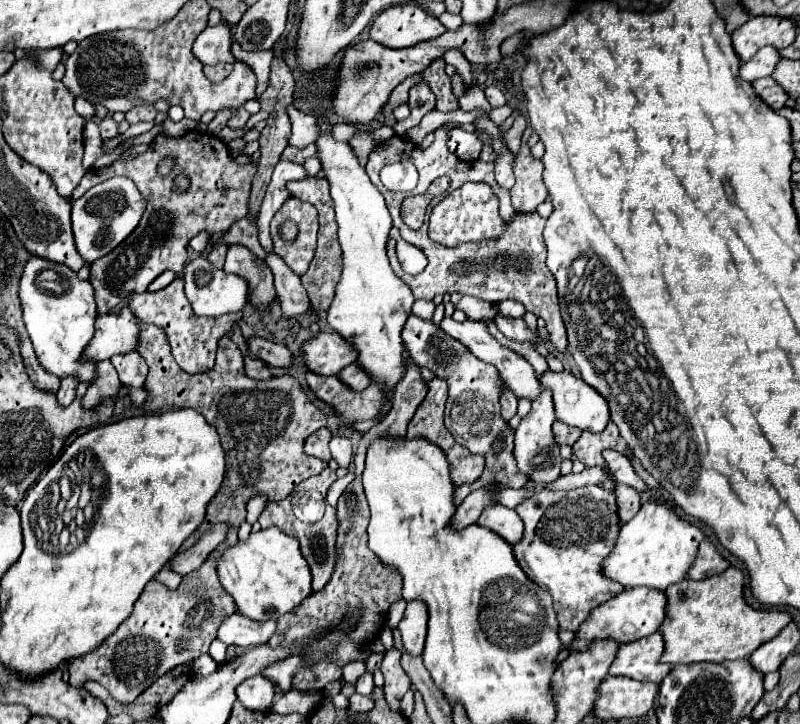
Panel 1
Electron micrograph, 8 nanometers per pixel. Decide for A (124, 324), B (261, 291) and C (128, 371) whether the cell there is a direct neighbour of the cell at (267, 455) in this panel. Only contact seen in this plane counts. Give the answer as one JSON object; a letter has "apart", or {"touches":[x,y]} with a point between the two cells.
{"A":{"touches":[139,336]},"B":"apart","C":{"touches":[147,366]}}

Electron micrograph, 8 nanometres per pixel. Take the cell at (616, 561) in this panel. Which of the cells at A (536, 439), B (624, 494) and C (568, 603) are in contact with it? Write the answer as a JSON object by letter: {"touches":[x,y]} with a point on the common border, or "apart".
{"A":"apart","B":{"touches":[633,517]},"C":{"touches":[603,561]}}

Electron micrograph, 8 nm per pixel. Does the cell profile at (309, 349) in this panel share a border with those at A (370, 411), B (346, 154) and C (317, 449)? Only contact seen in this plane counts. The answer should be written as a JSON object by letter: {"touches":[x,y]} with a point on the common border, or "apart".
{"A":{"touches":[320,374]},"B":{"touches":[346,341]},"C":"apart"}

